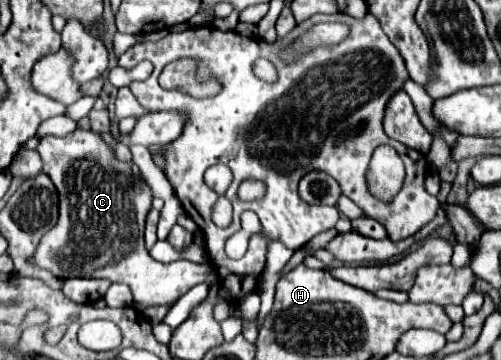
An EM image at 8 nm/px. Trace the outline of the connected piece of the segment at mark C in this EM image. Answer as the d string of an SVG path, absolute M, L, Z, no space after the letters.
M76 128L66 136L46 136L38 144L38 154L44 162L44 172L52 178L60 194L60 218L58 224L40 240L40 246L34 254L34 262L40 268L50 270L58 278L106 278L110 282L122 282L130 286L134 304L140 306L138 310L144 312L152 306L172 306L180 296L184 296L190 288L206 282L210 286L216 284L216 276L208 262L194 263L186 260L162 264L156 262L146 246L144 246L144 220L148 210L152 208L152 188L146 180L132 178L132 166L116 158L110 150L110 144L104 142L102 134L94 130Z

